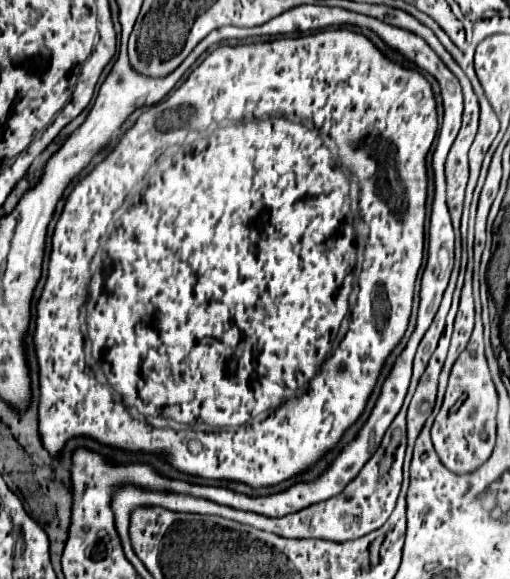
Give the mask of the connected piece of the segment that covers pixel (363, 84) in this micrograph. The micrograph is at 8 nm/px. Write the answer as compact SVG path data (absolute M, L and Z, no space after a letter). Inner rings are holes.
M322 30L322 32L316 32L316 34L308 34L308 36L298 36L298 38L278 38L278 40L272 40L272 42L260 42L260 44L238 44L238 46L228 46L228 44L224 44L224 46L218 46L218 48L216 48L216 50L212 50L212 52L210 52L210 54L208 54L208 56L206 56L206 58L204 58L204 62L200 62L200 66L198 66L198 68L194 68L194 70L192 70L192 72L190 72L190 76L188 76L188 78L186 78L186 80L184 80L184 84L182 84L182 86L180 86L180 88L176 88L176 90L174 90L174 92L172 92L172 94L170 94L170 96L168 96L168 98L164 98L164 100L162 100L162 102L158 102L158 104L156 104L156 106L152 106L152 108L148 108L148 110L146 110L146 112L142 112L142 114L140 114L140 116L138 116L138 120L136 120L136 122L134 122L134 126L132 126L132 128L128 128L128 130L126 130L126 132L124 132L124 134L122 134L122 138L120 138L120 140L118 140L118 144L116 144L116 146L114 146L114 148L112 148L112 150L110 150L110 154L108 154L108 156L106 156L106 158L104 158L104 160L100 160L100 162L98 162L98 164L96 164L96 166L94 166L94 170L92 170L92 172L90 172L90 174L86 174L86 176L84 176L84 178L82 178L82 180L78 180L78 182L76 182L76 186L74 186L74 190L72 190L72 192L70 192L70 196L68 196L68 198L66 198L66 204L64 204L64 208L62 208L62 214L60 214L60 218L58 218L58 222L56 222L56 226L54 226L54 234L52 234L52 252L50 252L50 262L48 262L48 276L46 276L46 286L44 286L44 290L42 290L42 294L40 294L40 300L38 300L38 302L36 302L36 328L34 328L34 336L32 336L32 342L34 342L34 352L36 352L36 356L38 356L38 380L40 380L40 402L38 402L38 430L40 430L40 438L42 438L42 446L44 446L44 448L46 448L46 450L48 450L48 452L50 452L50 456L52 456L52 458L58 458L58 456L60 456L60 454L62 454L62 450L64 450L64 446L66 446L66 442L68 442L68 440L70 440L70 438L92 438L92 440L96 440L96 442L100 442L100 444L102 444L102 446L110 446L110 448L116 448L116 450L124 450L124 452L144 452L144 454L158 454L158 456L162 456L162 458L164 458L164 460L166 460L166 462L168 462L168 464L170 464L170 466L172 466L172 468L176 468L176 470L178 470L178 472L182 472L182 474L188 474L188 476L200 476L200 478L208 478L208 480L230 480L230 482L242 482L242 484L248 484L248 486L250 486L250 488L254 488L254 490L256 490L256 488L268 488L268 486L278 486L278 484L282 484L282 482L286 482L286 480L290 480L290 478L294 478L294 476L300 476L300 474L304 474L304 472L308 472L308 470L310 470L310 468L314 468L314 464L318 464L318 462L320 462L320 460L322 460L322 458L324 458L324 456L326 456L326 454L328 454L328 452L330 452L330 450L334 450L334 448L336 448L336 446L338 446L338 442L340 442L340 438L342 438L342 436L344 436L344 432L346 432L346 430L348 430L348 428L350 428L350 426L352 426L352 424L356 424L356 420L358 420L358 418L360 418L360 416L362 416L362 412L364 412L364 408L366 408L366 404L368 404L368 398L370 398L370 394L372 394L372 390L374 390L374 386L376 386L376 382L378 382L378 376L380 376L380 370L382 370L382 366L384 366L384 362L386 362L386 358L388 358L388 356L390 356L390 352L392 352L392 350L394 350L394 348L396 348L396 346L398 346L398 344L400 344L400 340L402 340L402 336L404 336L404 334L406 334L406 328L408 328L408 320L410 320L410 312L412 312L412 300L414 300L414 284L416 284L416 276L418 276L418 270L420 270L420 266L422 266L422 256L424 256L424 220L426 220L426 196L428 196L428 170L426 170L426 154L428 154L428 150L430 150L430 146L432 146L432 142L434 142L434 138L436 138L436 132L438 132L438 114L436 114L436 100L434 100L434 92L432 92L432 86L430 86L430 82L428 82L428 80L426 80L426 78L424 78L424 74L420 74L420 72L418 72L418 70L410 70L410 68L404 68L404 66L400 66L400 64L396 64L396 62L392 62L392 60L390 60L390 58L386 58L386 56L384 56L384 54L382 54L382 52L380 52L380 50L378 50L378 48L376 48L376 46L374 46L374 42L372 42L372 40L368 40L368 38L366 38L366 36L364 36L364 34L358 34L358 32L352 32L352 30ZM328 136L330 136L330 138L334 138L334 140L336 140L336 144L338 144L338 150L340 150L340 160L344 160L344 164L346 164L346 162L348 162L348 164L346 164L346 166L348 166L348 170L350 170L350 172L352 172L352 174L354 174L354 176L358 176L358 178L359 178L359 203L358 203L358 216L359 216L359 218L360 218L360 219L361 219L361 220L363 220L363 221L365 221L365 223L368 223L368 226L370 226L370 238L368 238L368 240L367 240L367 243L366 243L366 248L365 248L365 253L364 253L364 261L363 261L363 264L362 264L362 270L361 270L361 272L360 272L360 276L359 276L359 277L358 277L358 281L359 281L359 287L360 287L360 294L358 294L358 302L356 302L356 304L355 304L355 305L353 305L353 306L348 306L348 298L350 298L350 292L352 292L352 270L354 270L354 262L356 262L356 244L354 244L354 240L356 240L356 230L354 230L354 226L352 226L352 222L348 222L348 220L350 220L350 216L348 216L348 210L350 210L350 204L348 204L348 188L350 188L350 180L348 180L348 176L346 176L346 174L344 174L344 172L342 172L342 168L340 168L340 164L338 164L338 158L336 158L336 160L334 160L334 158L332 158L332 154L330 154L330 150L328 150L328 147L327 147L327 145L326 145L326 144L325 144L325 140L324 140L324 139L323 139L323 138L324 138L324 137L328 137ZM111 221L112 221L112 232L108 232L108 234L106 234L106 236L104 236L104 240L102 240L102 250L104 250L104 252L106 252L106 256L108 256L108 262L110 262L110 264L108 264L108 272L106 272L106 276L104 276L104 268L96 268L96 272L94 272L94 274L92 274L92 282L90 282L90 288L88 288L88 280L90 280L90 270L88 270L88 268L90 268L90 260L92 260L92 256L94 256L94 254L96 254L96 250L98 250L98 247L99 247L99 246L100 246L100 236L102 236L102 234L104 234L104 232L106 232L106 228L108 228L108 226L110 226L110 224L108 224L108 223L111 223ZM84 294L88 294L88 296L86 296L86 328L87 328L87 335L88 335L88 338L90 338L90 340L92 340L92 363L91 363L91 365L90 365L90 366L89 366L89 367L91 367L91 370L92 370L92 371L94 371L94 372L95 372L95 369L96 369L96 370L97 370L97 371L98 371L98 370L99 370L99 369L101 369L101 364L102 364L102 372L104 372L104 376L106 376L106 380L108 380L108 383L107 383L107 384L105 384L105 385L109 385L109 386L110 386L110 388L111 388L111 389L110 389L110 390L111 390L111 392L112 392L112 394L110 394L110 390L108 390L108 386L102 386L102 384L98 384L98 382L96 382L96 378L94 378L94 374L92 374L92 372L90 372L90 368L88 368L88 366L86 366L86 364L84 364L84 347L85 347L85 342L86 342L86 339L87 339L87 336L86 336L86 337L85 337L85 335L84 335L84 336L82 336L82 331L81 331L81 322L78 322L78 314L80 314L80 306L82 306L82 304L84 304ZM348 310L349 310L349 315L348 315L348 318L349 318L349 330L348 330L348 334L346 334L346 336L344 336L344 340L342 340L342 342L340 342L340 346L338 346L338 348L335 348L335 349L334 349L334 351L333 351L333 353L332 353L332 354L331 354L331 356L330 356L330 357L329 357L329 358L328 358L328 354L330 354L330 352L332 352L332 340L334 340L334 338L336 338L336 334L338 334L338 330L340 330L340 324L342 324L342 320L344 320L344 318L346 318L346 314L348 314ZM308 382L310 382L310 388L308 388L308 394L304 394L304 396L300 396L300 398L296 398L296 390L298 390L298 388L300 388L300 386L306 386L306 384L308 384ZM120 401L122 401L122 402L124 402L124 404L126 404L126 406L134 406L134 408L136 408L136 410L138 410L138 412L140 412L140 414L142 414L142 416L144 416L144 418L148 418L148 416L156 416L156 418L172 418L172 420L176 420L176 422L180 422L180 424L190 424L190 426L194 426L194 424L200 424L200 422L204 422L204 424L208 424L208 426L210 426L210 432L194 432L194 430L180 430L180 432L174 432L174 430L166 430L166 428L164 428L164 430L156 430L156 428L152 428L152 426L150 426L150 424L148 424L148 422L147 422L147 421L146 421L146 420L145 420L145 419L136 419L136 418L132 418L132 416L130 416L130 414L128 414L128 412L126 412L126 410L128 410L128 408L126 408L126 406L124 406L124 404L122 404L122 402L120 402ZM262 412L268 412L268 414L270 414L270 412L274 412L274 414L270 414L270 416L268 416L268 418L266 418L266 420L262 420L262 422L256 422L256 424L252 424L252 420L254 420L254 416L258 416L258 414L262 414ZM190 440L200 440L200 442L202 442L202 446L204 446L204 448L202 448L202 452L200 452L200 454L192 454L192 452L190 452L190 450L188 450L188 442L190 442Z

